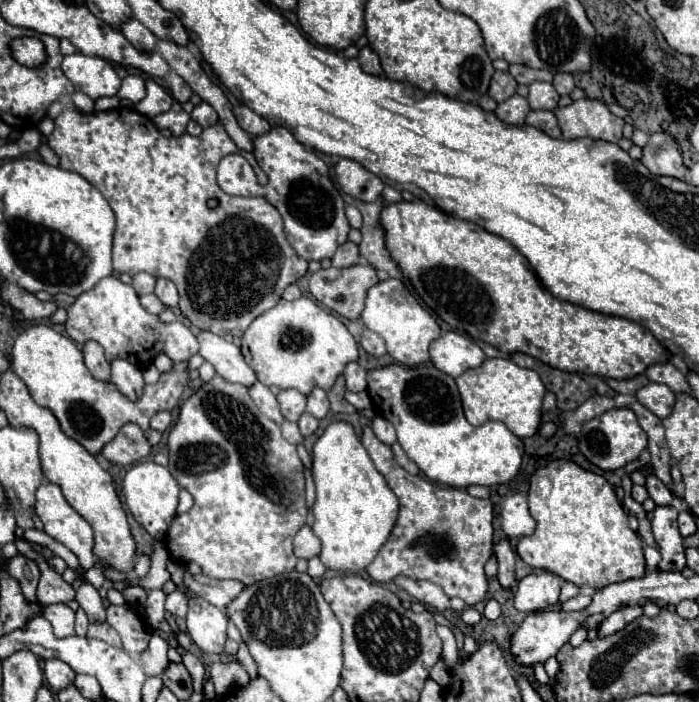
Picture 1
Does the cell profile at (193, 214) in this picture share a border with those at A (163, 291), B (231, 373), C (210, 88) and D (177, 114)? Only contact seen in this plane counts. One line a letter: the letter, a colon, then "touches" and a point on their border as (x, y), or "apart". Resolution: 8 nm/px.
A: touches (174, 284)
B: touches (214, 333)
C: touches (232, 139)
D: touches (155, 124)

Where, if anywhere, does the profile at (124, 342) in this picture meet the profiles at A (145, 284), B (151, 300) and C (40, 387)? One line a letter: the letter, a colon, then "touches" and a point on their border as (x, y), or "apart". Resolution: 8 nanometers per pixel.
A: touches (134, 289)
B: touches (145, 308)
C: touches (72, 340)

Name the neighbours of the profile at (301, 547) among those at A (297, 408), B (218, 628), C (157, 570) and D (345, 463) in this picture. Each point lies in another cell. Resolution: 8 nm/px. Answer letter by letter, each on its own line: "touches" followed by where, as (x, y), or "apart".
A: apart
B: apart
C: apart
D: touches (317, 537)

